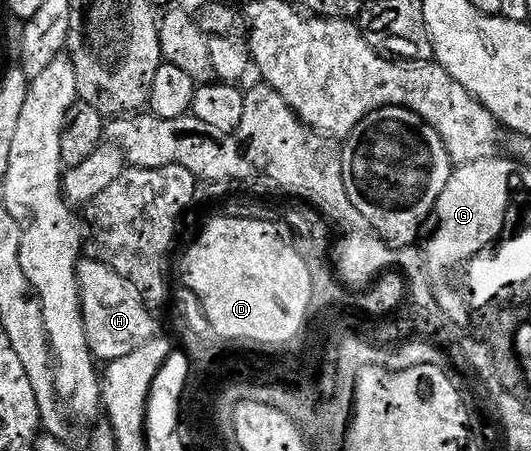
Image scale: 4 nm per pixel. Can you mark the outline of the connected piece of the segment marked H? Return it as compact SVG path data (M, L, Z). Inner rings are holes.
M96 259L82 260L77 269L81 284L81 310L87 327L87 339L98 362L108 363L139 351L148 341L158 336L154 310L146 305L139 291L123 275Z

